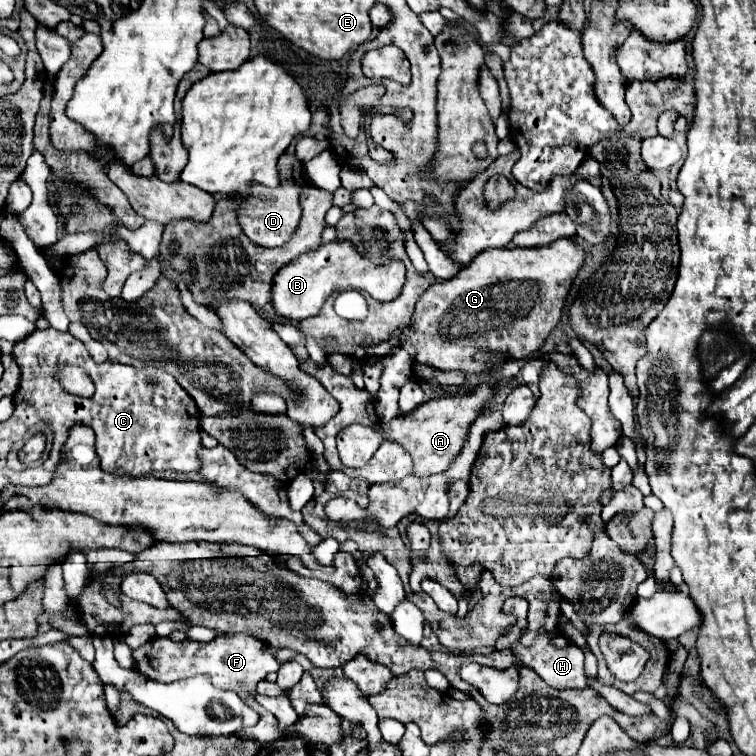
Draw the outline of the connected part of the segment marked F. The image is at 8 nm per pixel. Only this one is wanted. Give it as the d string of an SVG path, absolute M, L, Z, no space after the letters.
M220 634L220 636L216 636L216 640L212 640L208 644L192 642L192 640L172 642L170 638L152 638L142 646L144 648L132 650L132 660L134 660L134 666L144 676L148 676L148 678L152 678L156 682L174 682L174 680L182 680L182 678L188 678L188 676L196 676L196 674L210 674L216 688L236 692L252 710L256 710L260 714L256 726L244 728L244 730L238 732L240 738L256 740L262 746L272 744L272 742L282 738L282 734L278 730L276 716L270 714L268 710L264 710L254 700L256 684L260 680L264 680L268 672L276 672L280 668L274 654L258 638L254 638L250 634Z

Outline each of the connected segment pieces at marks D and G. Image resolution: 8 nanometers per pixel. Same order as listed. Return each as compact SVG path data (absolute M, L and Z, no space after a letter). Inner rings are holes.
M284 152L278 158L278 170L284 170L280 174L280 184L276 188L262 188L256 186L256 190L252 190L252 198L248 198L248 202L240 202L240 198L236 198L236 202L240 204L240 226L244 230L244 234L260 244L260 246L268 246L268 248L276 248L276 246L284 246L294 232L298 230L300 218L302 218L302 206L300 206L300 192L304 188L304 168L302 162L290 154Z
M560 238L548 246L534 248L492 248L480 252L468 268L456 274L450 280L436 280L418 300L410 326L414 330L402 334L402 346L412 350L412 358L420 356L420 362L426 362L438 370L462 370L472 374L484 374L484 366L476 366L472 356L478 348L490 350L508 350L512 358L532 356L548 338L552 328L560 322L562 310L566 306L572 280L578 276L578 270L584 266L586 252L574 238Z

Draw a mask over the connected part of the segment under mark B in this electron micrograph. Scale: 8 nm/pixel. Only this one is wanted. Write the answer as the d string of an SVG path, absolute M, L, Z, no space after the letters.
M332 240L316 250L304 252L300 258L280 268L272 286L272 304L280 318L304 320L318 314L324 300L336 290L354 288L360 292L370 292L370 296L374 296L376 300L388 302L390 298L396 298L396 292L400 292L400 286L404 284L404 274L406 268L400 260L390 260L382 266L376 266L354 242Z

